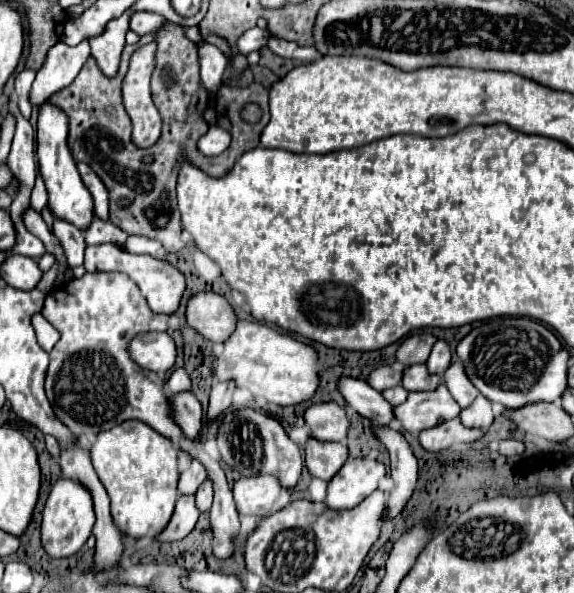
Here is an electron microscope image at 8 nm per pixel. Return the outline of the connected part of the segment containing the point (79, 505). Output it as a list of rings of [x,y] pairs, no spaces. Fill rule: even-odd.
[[[61,476],[51,488],[45,510],[43,510],[41,540],[43,540],[47,554],[53,558],[67,558],[75,554],[91,536],[93,524],[95,524],[95,512],[93,512],[91,492],[83,484]]]

